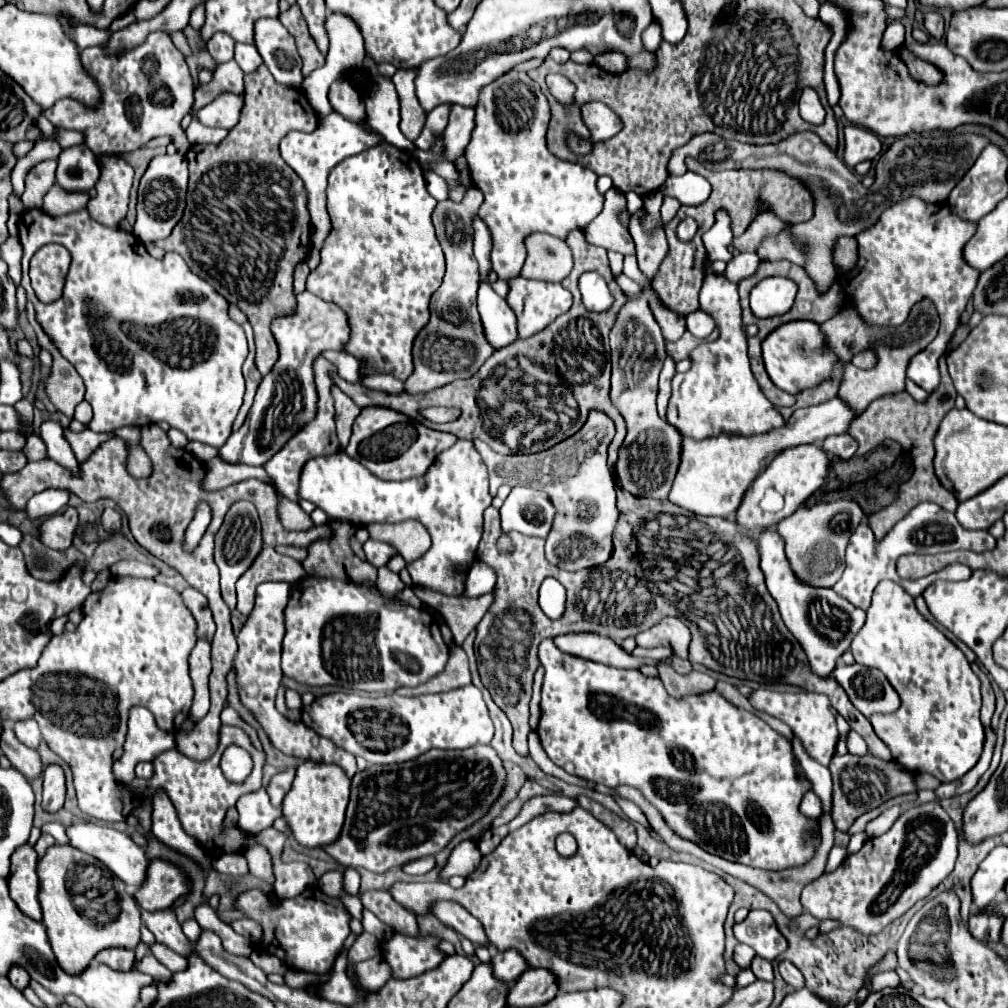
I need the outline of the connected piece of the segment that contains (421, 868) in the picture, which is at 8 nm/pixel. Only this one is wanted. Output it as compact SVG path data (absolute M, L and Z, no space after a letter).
M426 856L426 858L420 858L420 860L408 862L402 870L408 872L408 874L412 874L412 876L418 876L418 874L426 874L426 872L430 872L434 866L436 866L434 856Z

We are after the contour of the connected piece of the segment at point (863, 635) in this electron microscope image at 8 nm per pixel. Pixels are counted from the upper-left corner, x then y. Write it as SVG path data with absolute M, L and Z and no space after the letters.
M884 580L876 586L866 624L852 642L852 654L858 664L884 672L902 698L902 706L894 714L874 714L870 718L876 736L890 748L892 760L906 770L928 772L940 782L958 780L976 766L984 744L984 726L980 722L980 680L972 672L966 656L916 610L914 598L902 586L892 580Z

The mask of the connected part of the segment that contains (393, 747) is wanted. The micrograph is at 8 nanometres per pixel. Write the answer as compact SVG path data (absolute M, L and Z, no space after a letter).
M470 684L458 690L404 698L398 694L366 698L358 694L332 692L302 706L300 720L316 734L330 738L336 746L354 756L362 756L368 764L400 764L432 748L456 750L476 744L490 744L494 724L490 720L482 692Z

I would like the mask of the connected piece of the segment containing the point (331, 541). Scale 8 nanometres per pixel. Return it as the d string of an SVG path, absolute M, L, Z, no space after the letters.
M330 522L332 536L316 540L308 546L308 558L302 562L308 576L326 576L340 580L376 580L376 568L360 560L352 548L350 538L356 534L350 522Z

